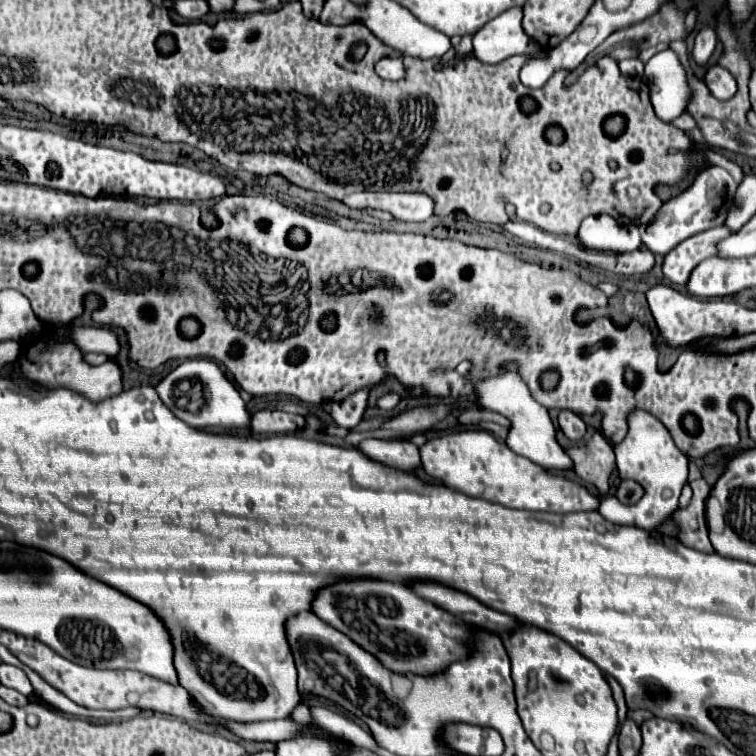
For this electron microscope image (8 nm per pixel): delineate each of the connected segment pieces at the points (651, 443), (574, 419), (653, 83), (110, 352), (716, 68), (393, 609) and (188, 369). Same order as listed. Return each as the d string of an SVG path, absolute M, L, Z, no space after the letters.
M633 411L629 415L627 437L613 445L617 457L617 469L621 479L633 479L643 485L645 495L635 505L622 504L615 496L602 499L599 512L605 519L617 525L637 525L643 529L657 529L675 510L683 486L688 482L689 460L677 448L669 431L659 419L645 411Z
M573 411L559 413L559 427L567 435L567 439L583 439L583 435L585 435L583 419Z
M671 49L653 55L644 66L644 76L648 80L649 95L657 117L663 121L672 121L679 117L685 111L683 97L687 97L687 77L677 55Z
M75 327L71 337L83 353L105 353L113 359L121 351L119 335L107 327Z
M718 64L710 66L707 70L707 87L713 97L723 101L731 99L738 89L735 78Z
M369 577L341 579L317 591L311 611L397 673L435 673L469 653L469 631L451 613L417 597L409 587Z
M187 359L173 369L159 385L157 393L171 413L191 427L251 427L251 417L245 409L235 385L225 377L219 365L211 359Z

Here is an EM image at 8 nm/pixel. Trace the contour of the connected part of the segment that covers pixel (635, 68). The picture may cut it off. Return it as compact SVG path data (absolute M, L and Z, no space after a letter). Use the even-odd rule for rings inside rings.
M639 59L619 61L619 69L625 77L641 77L643 75L643 63Z

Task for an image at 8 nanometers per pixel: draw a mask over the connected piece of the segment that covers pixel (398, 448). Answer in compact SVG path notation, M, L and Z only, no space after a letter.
M365 439L357 447L365 457L393 467L397 471L415 473L421 467L419 449L411 441L383 441L383 439Z

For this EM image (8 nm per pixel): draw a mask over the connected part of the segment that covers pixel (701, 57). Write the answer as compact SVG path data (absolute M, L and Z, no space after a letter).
M711 27L701 29L701 33L697 33L697 37L695 37L695 49L693 49L695 63L701 65L701 67L705 67L707 61L709 61L709 57L715 51L715 45L717 45L715 29L711 29Z

